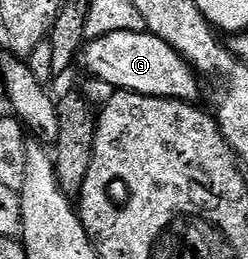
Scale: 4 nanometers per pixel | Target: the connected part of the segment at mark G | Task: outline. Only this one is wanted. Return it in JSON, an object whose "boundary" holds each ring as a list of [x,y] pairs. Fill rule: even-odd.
{"boundary":[[[111,31],[102,37],[86,40],[79,65],[95,80],[110,85],[113,91],[138,93],[144,97],[169,97],[172,101],[186,103],[198,100],[197,70],[187,64],[183,55],[171,47],[171,43],[148,31]]]}

